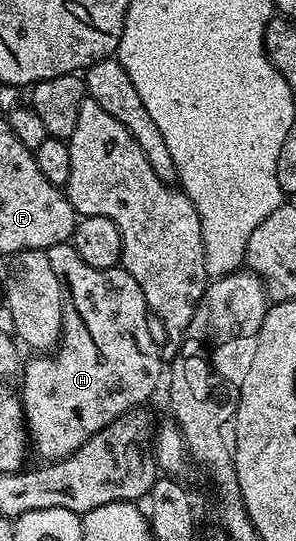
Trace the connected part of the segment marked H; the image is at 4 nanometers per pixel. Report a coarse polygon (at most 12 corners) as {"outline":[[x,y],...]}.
{"outline":[[46,252],[64,292],[56,357],[22,404],[55,463],[145,404],[160,349],[142,287]]}

